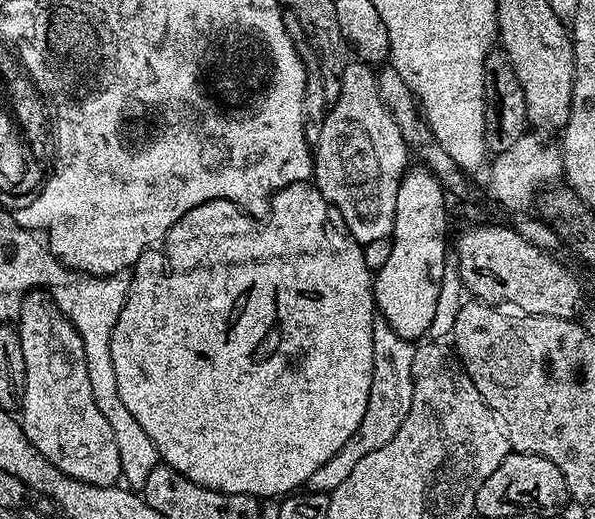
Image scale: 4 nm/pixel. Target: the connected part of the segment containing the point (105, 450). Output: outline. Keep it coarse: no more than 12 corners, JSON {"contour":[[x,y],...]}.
{"contour":[[42,291],[16,318],[32,447],[86,485],[122,477],[82,336]]}

